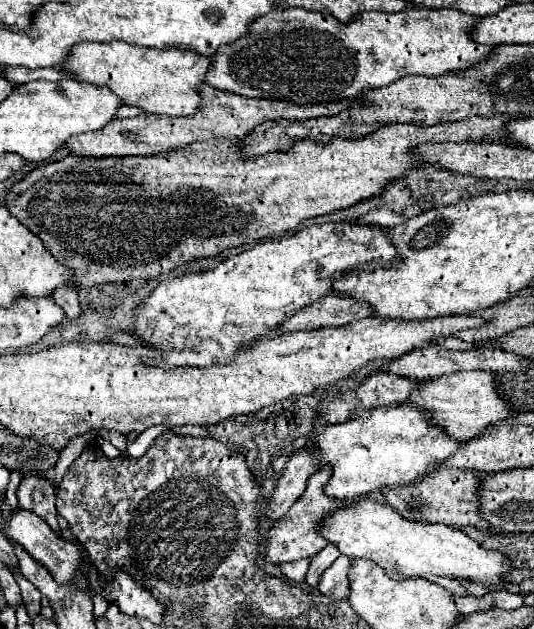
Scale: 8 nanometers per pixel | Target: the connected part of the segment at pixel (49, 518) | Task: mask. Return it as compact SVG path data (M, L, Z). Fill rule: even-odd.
M27 476L27 480L21 480L17 490L19 508L35 512L39 518L43 518L51 526L51 530L59 532L55 496L57 496L57 488L47 478L39 480L39 478Z

